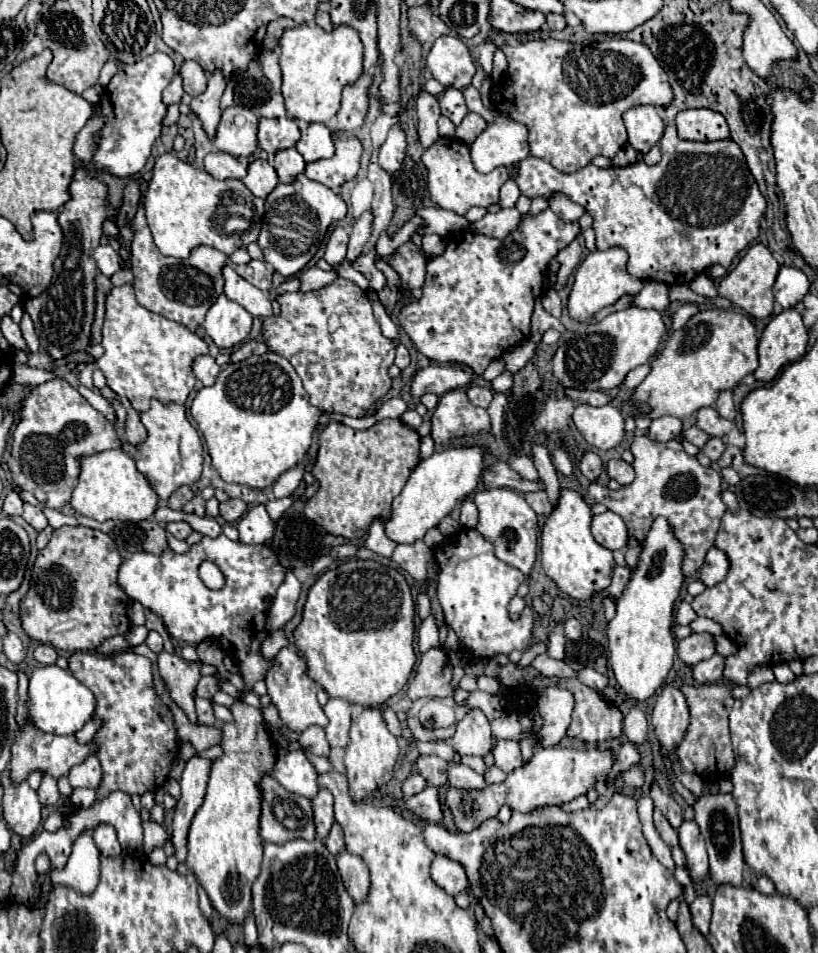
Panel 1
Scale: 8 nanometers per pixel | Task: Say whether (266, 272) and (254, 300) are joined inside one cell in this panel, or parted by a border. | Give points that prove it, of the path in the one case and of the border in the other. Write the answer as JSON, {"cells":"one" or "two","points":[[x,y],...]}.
{"cells":"two","points":[[233,266],[235,272],[241,278],[245,278],[247,282],[256,286],[259,290],[271,293]]}

